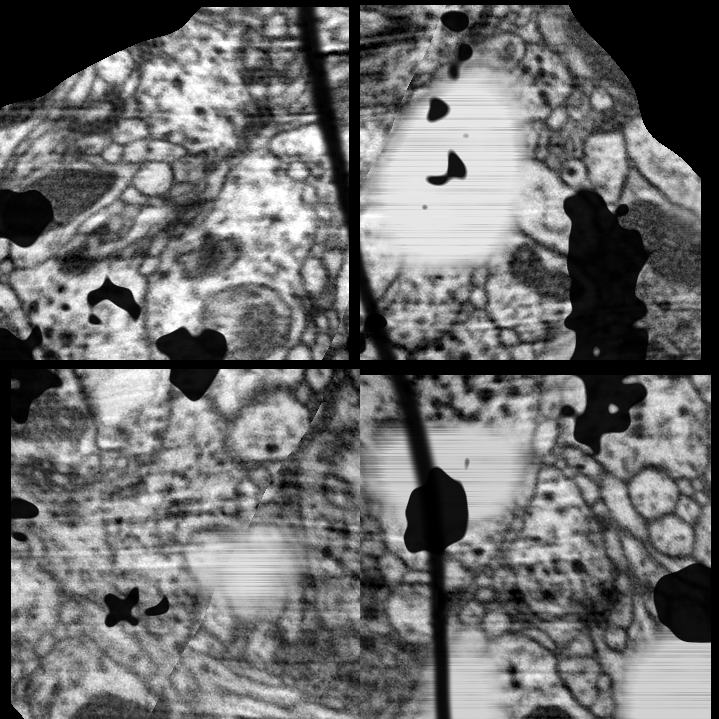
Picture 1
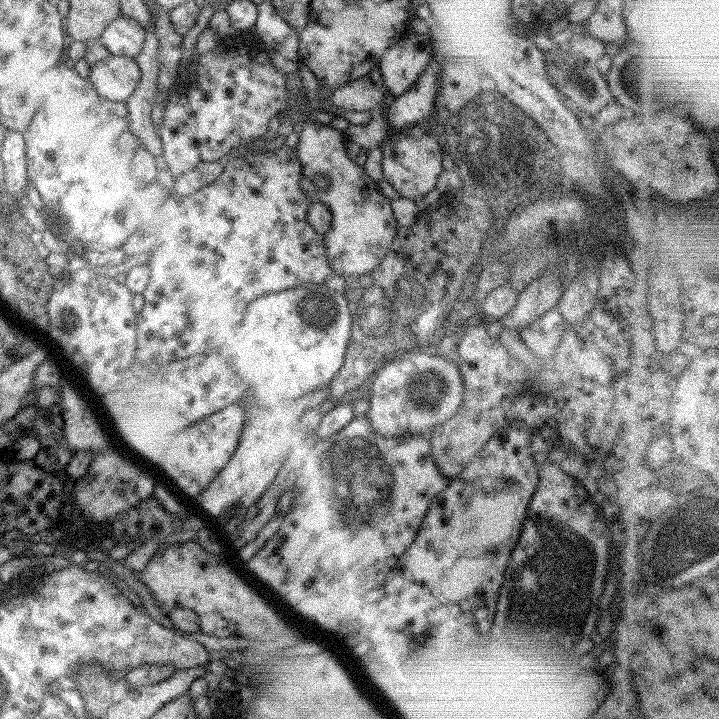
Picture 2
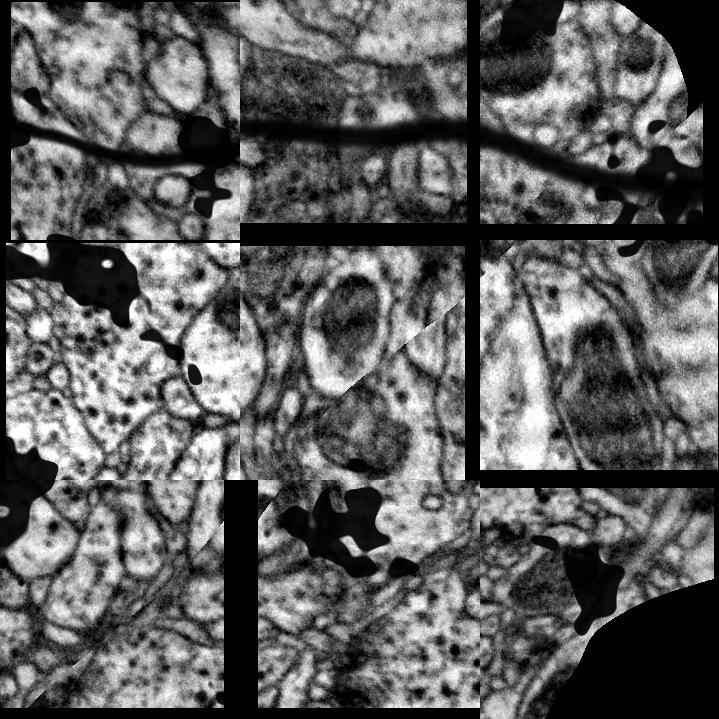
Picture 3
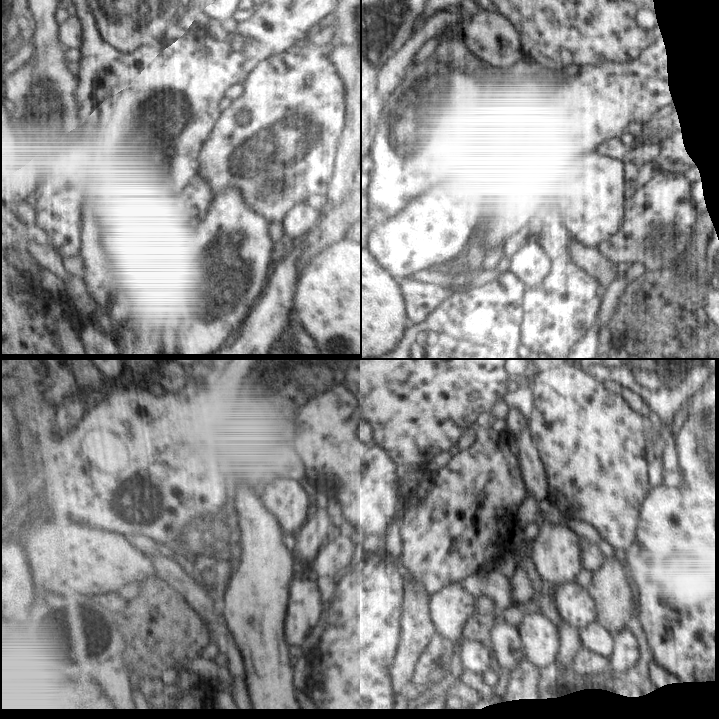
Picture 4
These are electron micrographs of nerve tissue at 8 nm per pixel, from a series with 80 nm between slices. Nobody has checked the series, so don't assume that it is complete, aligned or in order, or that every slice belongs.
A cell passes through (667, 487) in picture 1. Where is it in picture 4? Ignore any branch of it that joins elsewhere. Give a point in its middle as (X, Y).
(557, 554)

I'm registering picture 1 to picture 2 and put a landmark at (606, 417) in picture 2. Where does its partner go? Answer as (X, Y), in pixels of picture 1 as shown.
(94, 534)

